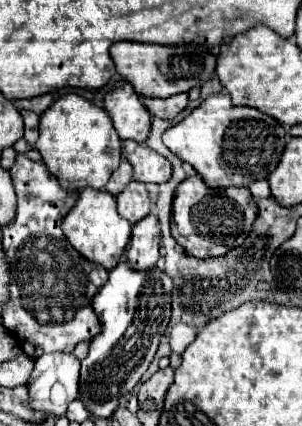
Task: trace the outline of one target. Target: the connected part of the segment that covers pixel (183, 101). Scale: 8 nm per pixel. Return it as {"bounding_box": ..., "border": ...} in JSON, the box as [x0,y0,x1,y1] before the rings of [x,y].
{"bounding_box":[143,93,189,119],"border":[[[179,93],[167,99],[149,99],[149,97],[143,99],[145,109],[159,119],[175,119],[187,107],[187,103],[189,103],[187,93]]]}

